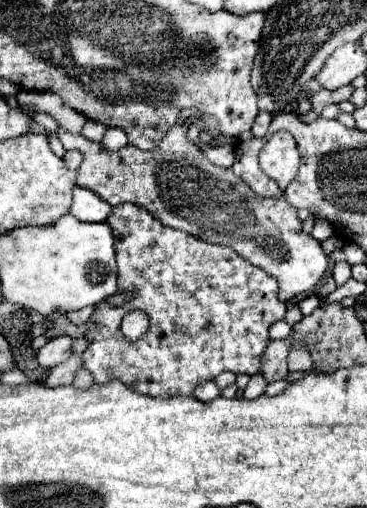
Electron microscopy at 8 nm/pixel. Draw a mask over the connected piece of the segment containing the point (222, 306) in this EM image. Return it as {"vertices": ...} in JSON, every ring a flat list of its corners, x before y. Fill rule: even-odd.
{"vertices":[[132,203,114,207,106,223,112,227,116,241,118,291,132,289,136,291,136,297,120,307,108,307,106,303,102,303,90,319,92,323,96,323,96,329,86,335,90,347,84,351,82,357,84,367,94,375,96,383,122,379,124,385,152,397,178,393,192,395,198,383,210,381,222,371,248,375,260,371,260,355,270,341,268,327,274,321,280,321,286,313,286,305,280,303,276,297,276,279,240,257,234,249,206,243,192,237,190,233,170,229,156,221,146,209],[134,309,142,309,148,313,150,329,136,343,128,343,120,331,120,321]]}

